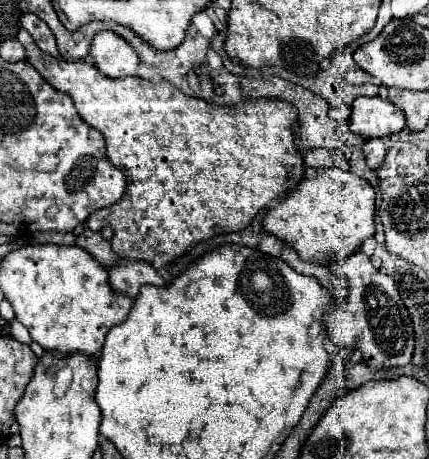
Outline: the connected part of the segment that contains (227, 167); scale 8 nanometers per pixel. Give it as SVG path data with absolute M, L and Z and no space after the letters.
M20 29L18 33L18 41L24 45L26 49L26 61L32 63L32 67L58 91L62 93L68 93L72 99L74 99L74 105L80 113L80 117L96 127L98 131L102 131L104 139L106 139L106 157L112 161L114 167L118 167L122 173L126 173L126 177L132 181L132 183L126 183L126 191L122 195L120 201L116 201L114 205L102 209L102 211L96 211L92 213L92 217L88 217L86 221L86 227L92 229L92 231L100 231L104 225L110 225L114 229L114 237L112 237L112 249L118 251L120 257L124 259L130 259L130 261L146 261L150 263L154 269L162 269L166 267L168 263L180 259L182 255L186 255L192 247L196 247L198 243L202 241L208 241L210 237L214 235L220 235L220 233L234 233L234 231L242 231L246 229L252 219L268 205L272 203L274 199L280 199L282 193L286 195L290 189L296 189L300 177L304 175L304 157L300 155L296 143L294 143L294 127L300 123L298 119L298 111L288 105L286 101L244 101L244 105L234 105L234 115L232 115L232 107L216 107L216 105L208 105L206 101L196 101L196 97L184 97L184 93L180 93L176 87L168 85L168 81L158 81L158 83L152 83L148 79L140 79L140 77L126 77L126 79L108 79L104 77L92 63L86 63L86 61L64 61L64 59L56 59L56 57L50 57L46 53L42 53L34 39L30 37L28 31Z

